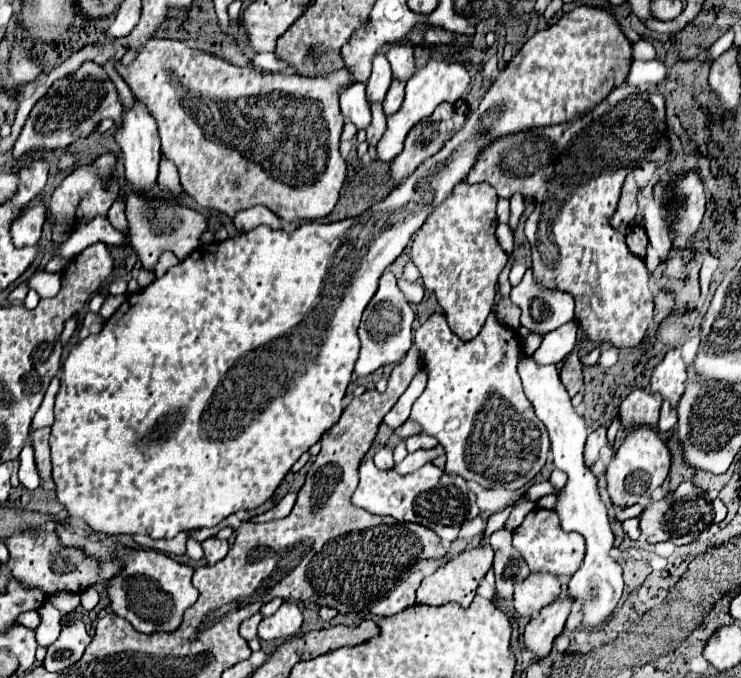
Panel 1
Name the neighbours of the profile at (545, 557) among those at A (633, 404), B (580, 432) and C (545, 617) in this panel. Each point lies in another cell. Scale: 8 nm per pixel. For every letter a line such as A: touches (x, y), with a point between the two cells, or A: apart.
A: apart
B: touches (576, 532)
C: apart

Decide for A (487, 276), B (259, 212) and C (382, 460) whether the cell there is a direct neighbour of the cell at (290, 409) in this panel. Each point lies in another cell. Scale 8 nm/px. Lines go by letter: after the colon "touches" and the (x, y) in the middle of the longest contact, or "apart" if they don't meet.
A: touches (435, 207)
B: touches (260, 225)
C: apart

